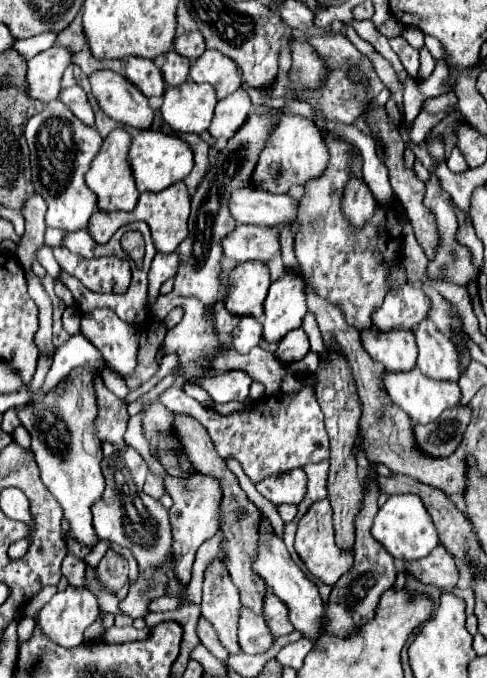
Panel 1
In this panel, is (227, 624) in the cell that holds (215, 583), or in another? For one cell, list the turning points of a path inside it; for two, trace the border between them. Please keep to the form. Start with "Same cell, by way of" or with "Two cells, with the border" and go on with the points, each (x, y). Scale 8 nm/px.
Same cell, by way of (221, 604)

